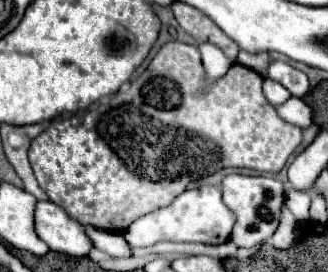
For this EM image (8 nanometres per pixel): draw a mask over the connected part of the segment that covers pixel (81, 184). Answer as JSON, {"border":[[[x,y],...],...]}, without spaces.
{"border":[[[169,41],[167,45],[163,45],[159,49],[155,59],[149,63],[147,71],[141,73],[135,81],[131,81],[127,91],[119,91],[113,97],[109,97],[107,105],[99,103],[97,107],[93,107],[93,109],[89,109],[89,111],[85,111],[81,115],[71,115],[71,119],[53,119],[53,121],[49,121],[47,129],[43,129],[43,133],[37,135],[31,141],[31,147],[29,147],[29,151],[31,151],[31,167],[35,171],[39,187],[49,195],[49,199],[55,205],[65,209],[69,217],[73,217],[81,225],[95,225],[99,229],[123,233],[131,225],[131,221],[135,221],[143,213],[151,213],[155,209],[159,209],[159,207],[167,207],[177,195],[181,195],[185,191],[185,187],[191,181],[199,181],[199,179],[203,179],[203,177],[207,177],[207,175],[211,175],[211,173],[215,173],[219,169],[225,169],[225,167],[249,167],[249,169],[267,171],[267,173],[279,173],[283,169],[289,155],[299,147],[303,131],[301,131],[301,127],[295,127],[295,125],[279,119],[275,107],[271,103],[267,103],[261,87],[263,87],[263,77],[257,71],[247,69],[247,67],[243,67],[239,63],[235,63],[223,77],[215,79],[213,83],[207,83],[199,47],[197,45],[185,45],[185,43],[179,43],[179,41]]]}

